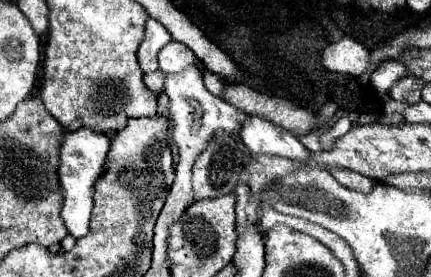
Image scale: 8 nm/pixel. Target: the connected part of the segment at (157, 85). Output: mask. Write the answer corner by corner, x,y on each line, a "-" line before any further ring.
160,70
156,72
150,72
150,74
144,74
144,84
148,86
150,92
154,94
160,94
164,90
164,74

